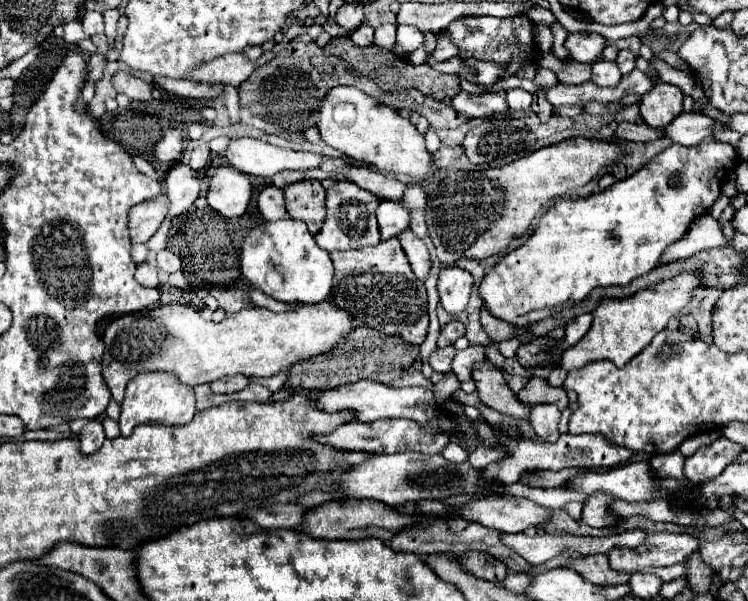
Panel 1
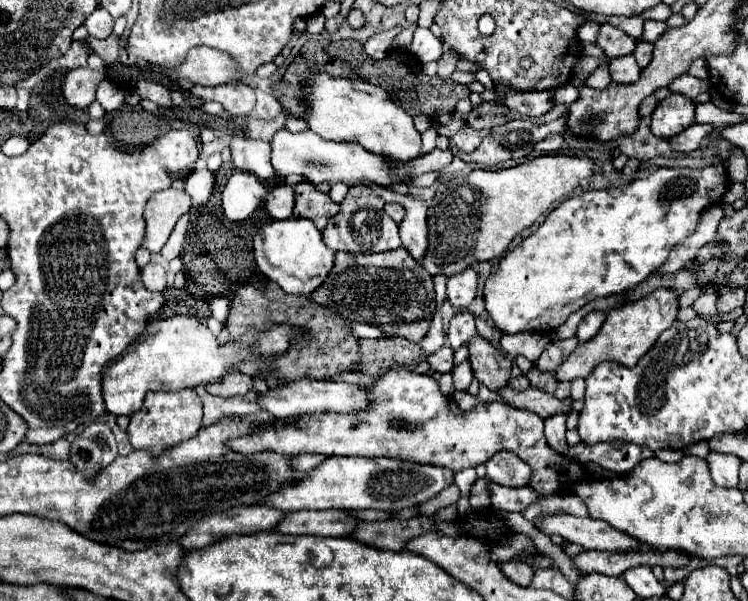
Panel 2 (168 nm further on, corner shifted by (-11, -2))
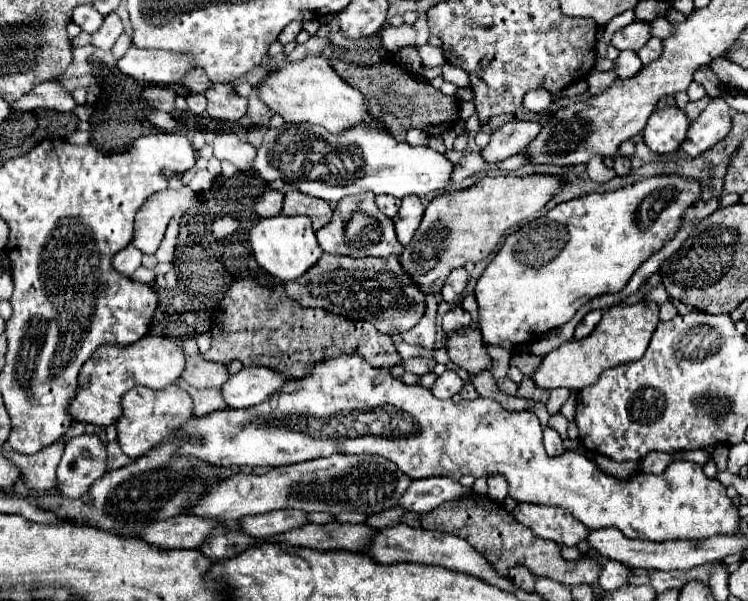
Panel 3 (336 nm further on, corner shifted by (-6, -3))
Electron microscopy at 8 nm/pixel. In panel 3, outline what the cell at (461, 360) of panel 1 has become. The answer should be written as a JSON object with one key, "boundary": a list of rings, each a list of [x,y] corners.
{"boundary":[[[446,370],[442,376],[438,376],[438,380],[430,388],[430,392],[440,400],[448,400],[462,390],[462,384],[464,384],[462,378],[454,370]]]}

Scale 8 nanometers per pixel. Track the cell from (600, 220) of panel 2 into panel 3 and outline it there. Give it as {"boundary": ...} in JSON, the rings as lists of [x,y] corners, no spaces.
{"boundary":[[[652,176],[614,192],[586,194],[582,198],[562,202],[546,216],[510,234],[478,278],[474,290],[478,302],[478,326],[484,344],[506,350],[514,350],[514,346],[522,344],[530,346],[538,340],[538,336],[566,324],[578,308],[586,304],[586,300],[602,294],[614,294],[624,288],[636,268],[642,266],[654,250],[674,238],[684,210],[694,204],[700,194],[702,190],[696,180],[682,176]]]}

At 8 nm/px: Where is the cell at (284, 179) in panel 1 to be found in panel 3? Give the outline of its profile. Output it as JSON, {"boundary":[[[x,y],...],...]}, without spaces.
{"boundary":[[[406,196],[406,200],[402,200],[402,206],[400,206],[398,214],[392,218],[400,244],[404,244],[404,246],[410,244],[416,228],[420,226],[422,216],[424,216],[422,200],[416,198],[416,196]]]}

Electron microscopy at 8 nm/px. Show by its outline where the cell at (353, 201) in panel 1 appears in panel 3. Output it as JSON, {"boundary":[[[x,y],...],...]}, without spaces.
{"boundary":[[[360,192],[356,196],[342,198],[334,210],[330,224],[320,228],[316,232],[316,238],[324,252],[340,256],[398,256],[404,250],[396,238],[392,218],[378,210],[372,192]]]}

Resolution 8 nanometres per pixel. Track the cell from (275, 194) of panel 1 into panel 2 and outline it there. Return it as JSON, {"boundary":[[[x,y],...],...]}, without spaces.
{"boundary":[[[289,185],[275,187],[265,199],[265,207],[273,219],[289,219],[293,215],[293,203],[295,203],[295,193],[293,187]]]}

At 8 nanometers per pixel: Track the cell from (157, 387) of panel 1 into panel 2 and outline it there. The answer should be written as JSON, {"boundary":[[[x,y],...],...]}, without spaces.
{"boundary":[[[193,389],[187,391],[149,391],[143,399],[143,407],[131,415],[131,423],[127,427],[129,441],[133,449],[147,449],[153,455],[173,447],[181,441],[191,439],[201,429],[201,399]]]}

